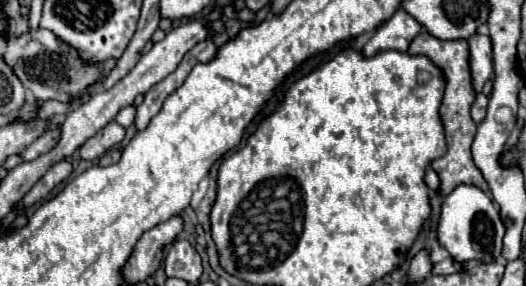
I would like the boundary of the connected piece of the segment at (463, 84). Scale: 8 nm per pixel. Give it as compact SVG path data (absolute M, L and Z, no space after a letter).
M424 29L412 39L408 47L410 55L426 55L438 69L442 69L446 89L444 89L444 99L440 105L440 121L444 125L444 137L448 145L448 153L442 155L440 159L434 159L430 167L438 173L440 179L440 189L438 195L446 197L456 185L460 183L470 183L476 185L478 189L486 187L486 181L482 177L480 181L480 169L474 165L472 155L470 155L470 145L476 133L476 123L470 117L470 107L474 103L474 89L472 89L472 79L470 79L470 53L468 53L468 41L438 41L436 37L430 37Z

